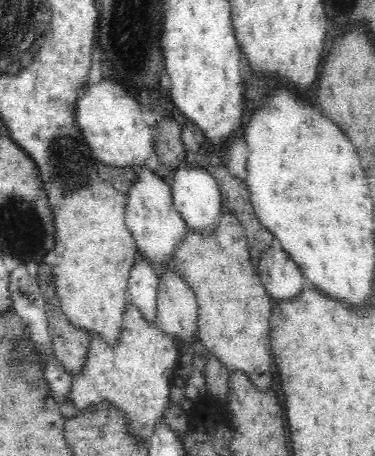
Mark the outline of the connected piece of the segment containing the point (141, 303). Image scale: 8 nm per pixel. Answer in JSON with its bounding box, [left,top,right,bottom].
[128,252,159,323]

